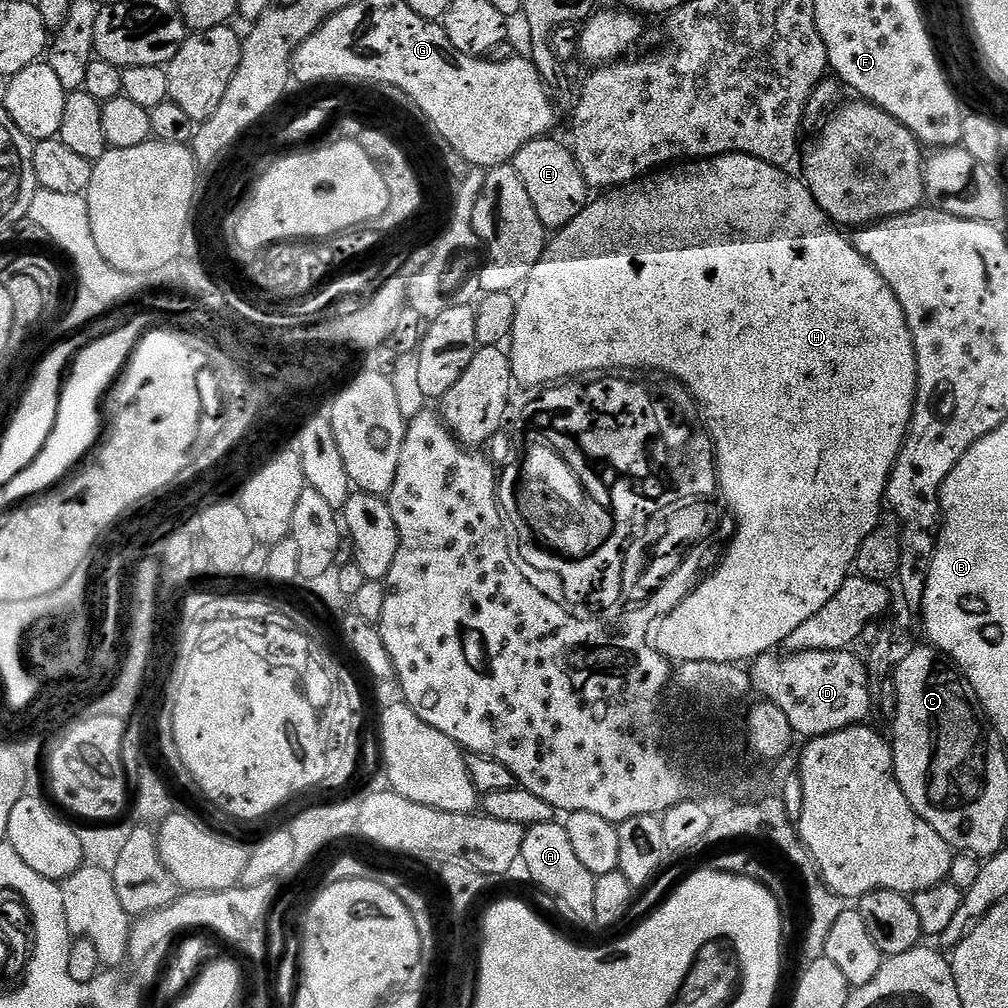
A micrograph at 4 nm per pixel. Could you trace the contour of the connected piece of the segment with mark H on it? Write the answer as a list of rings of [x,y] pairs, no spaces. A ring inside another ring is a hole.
[[[735,152],[725,156],[710,156],[701,161],[700,166],[668,166],[663,170],[653,171],[641,179],[634,180],[622,188],[605,191],[603,194],[597,195],[600,196],[597,200],[595,197],[588,203],[582,210],[582,214],[578,214],[578,218],[574,218],[574,222],[570,222],[566,227],[559,229],[553,235],[556,236],[553,240],[551,237],[550,243],[545,247],[543,258],[538,262],[538,266],[534,266],[527,284],[524,285],[518,296],[514,330],[510,337],[512,374],[517,381],[533,380],[536,384],[548,386],[553,382],[567,381],[569,378],[584,378],[589,374],[608,374],[611,373],[608,372],[611,368],[657,368],[660,372],[669,372],[670,375],[668,376],[673,381],[680,381],[690,391],[696,404],[702,409],[703,415],[705,412],[708,415],[709,422],[712,423],[710,437],[715,444],[718,488],[724,491],[724,500],[729,504],[727,507],[736,518],[736,535],[727,545],[715,571],[705,575],[683,602],[676,609],[664,614],[659,623],[655,625],[654,647],[669,662],[675,662],[677,665],[702,662],[703,664],[740,666],[745,662],[751,662],[757,656],[764,656],[767,652],[779,649],[784,640],[790,638],[790,634],[794,634],[794,630],[798,630],[798,626],[802,626],[802,622],[810,622],[810,618],[814,618],[814,614],[818,614],[818,610],[822,610],[822,606],[826,606],[826,602],[830,602],[830,598],[834,598],[834,594],[838,594],[838,590],[848,581],[849,575],[853,571],[860,547],[881,522],[882,513],[886,508],[888,479],[892,473],[892,468],[896,465],[900,448],[904,445],[904,441],[908,439],[908,428],[912,424],[912,411],[916,409],[916,387],[918,386],[916,351],[914,350],[908,319],[894,294],[894,290],[888,285],[886,278],[882,278],[882,274],[878,274],[878,270],[874,270],[874,266],[869,260],[862,254],[858,254],[855,243],[849,237],[847,240],[843,236],[845,233],[829,220],[825,212],[818,206],[816,199],[810,194],[810,190],[803,179],[796,177],[795,180],[794,177],[787,176],[786,173],[787,171],[784,168],[775,168],[774,165],[762,162],[758,158]]]

